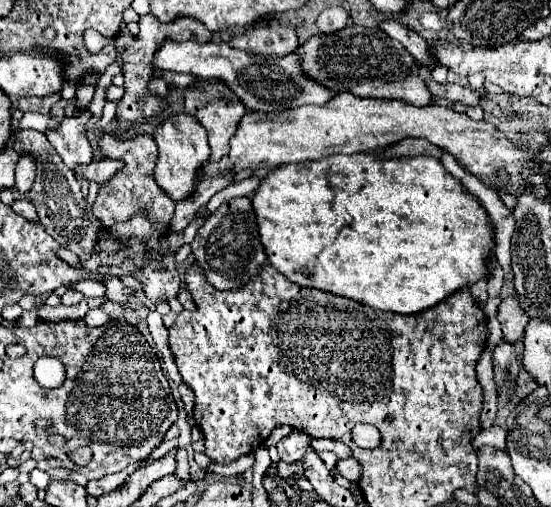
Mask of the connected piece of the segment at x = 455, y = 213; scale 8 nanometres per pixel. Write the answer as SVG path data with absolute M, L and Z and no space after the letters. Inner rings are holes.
M351 154L351 156L327 156L319 162L303 162L303 164L283 164L271 170L259 184L257 192L253 194L253 208L257 214L261 242L269 254L271 266L281 270L291 282L307 288L317 288L325 292L333 292L337 296L345 296L357 300L365 306L377 310L389 310L395 314L417 314L429 310L449 298L453 292L473 286L479 280L489 280L487 260L493 256L495 240L493 240L493 226L489 220L487 210L483 204L467 190L463 184L453 178L437 158L417 156L417 158L397 158L397 160L377 160L373 154Z

